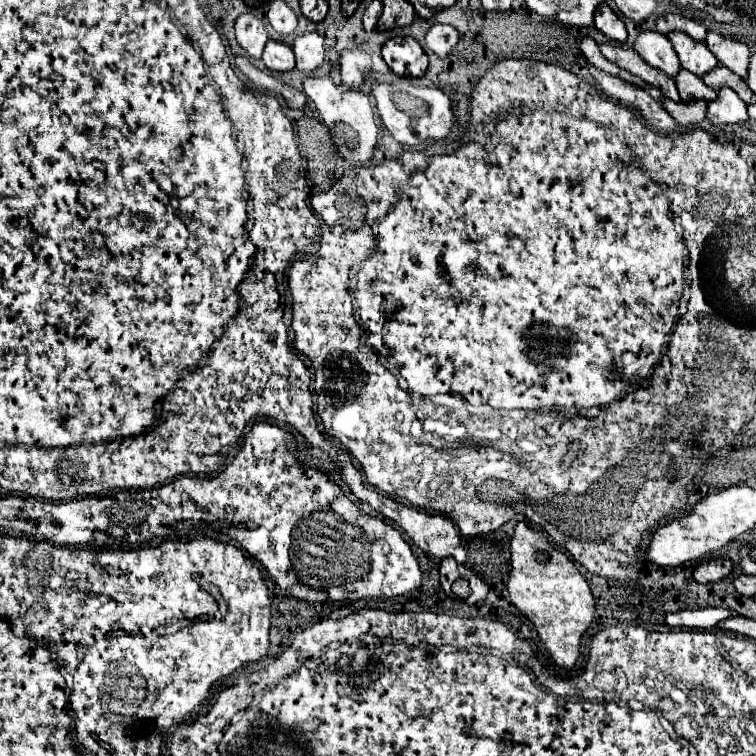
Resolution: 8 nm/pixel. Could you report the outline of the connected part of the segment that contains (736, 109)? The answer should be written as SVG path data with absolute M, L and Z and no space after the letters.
M728 87L718 91L718 97L708 103L708 115L714 125L732 125L748 121L746 103Z

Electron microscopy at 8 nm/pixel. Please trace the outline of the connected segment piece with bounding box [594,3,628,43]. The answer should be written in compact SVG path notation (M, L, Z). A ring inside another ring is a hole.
M602 3L602 5L600 5L600 11L596 11L594 27L596 27L598 31L602 31L606 37L610 37L612 41L624 43L624 41L628 39L628 33L626 33L624 23L620 21L620 17L618 17L606 3Z

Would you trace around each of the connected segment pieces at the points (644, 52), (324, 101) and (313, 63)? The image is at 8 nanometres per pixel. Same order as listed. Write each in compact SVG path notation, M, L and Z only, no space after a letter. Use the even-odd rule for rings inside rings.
M658 31L640 33L634 43L634 49L648 65L664 71L670 79L676 79L676 75L682 69L670 39Z
M310 77L304 79L304 93L314 101L316 109L320 111L320 117L328 123L332 129L336 147L350 155L354 165L368 165L372 161L374 149L376 149L376 137L378 137L378 127L374 121L374 109L370 105L370 99L360 93L360 91L344 91L342 85L334 85L328 77Z
M306 33L294 39L292 51L296 55L296 69L304 73L316 71L324 61L324 43L318 33Z

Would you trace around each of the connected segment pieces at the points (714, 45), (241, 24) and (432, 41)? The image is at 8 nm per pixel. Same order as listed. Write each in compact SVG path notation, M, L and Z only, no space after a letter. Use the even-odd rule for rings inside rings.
M710 31L706 37L706 45L724 67L734 71L738 77L748 79L750 51L748 51L746 43L736 41L736 39L728 39L728 37L722 37L722 35Z
M250 13L240 15L236 19L236 41L252 59L260 59L264 45L268 41L268 33L266 33L264 23Z
M432 25L428 35L426 35L426 45L440 57L440 59L448 59L452 49L456 47L456 43L460 41L460 35L454 27L450 25ZM458 37L458 39L452 39Z

